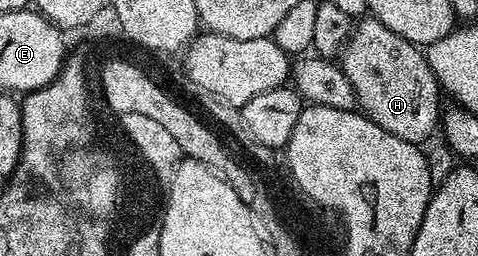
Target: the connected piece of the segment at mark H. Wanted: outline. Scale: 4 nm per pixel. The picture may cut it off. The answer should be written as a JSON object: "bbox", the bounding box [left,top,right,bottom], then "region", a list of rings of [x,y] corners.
{"bbox":[340,16,440,144],"region":[[[366,16],[353,27],[350,37],[340,51],[340,65],[344,76],[348,76],[348,84],[352,84],[352,92],[356,92],[361,113],[371,118],[384,132],[392,132],[392,136],[400,136],[400,140],[408,140],[415,144],[429,143],[434,130],[440,126],[440,109],[438,110],[438,94],[440,87],[432,68],[428,64],[425,53],[414,46],[404,36],[396,36],[392,28],[384,28],[380,20]]]}

